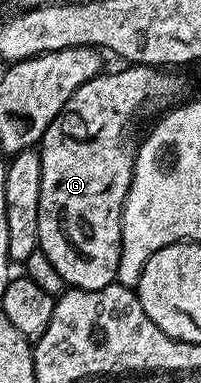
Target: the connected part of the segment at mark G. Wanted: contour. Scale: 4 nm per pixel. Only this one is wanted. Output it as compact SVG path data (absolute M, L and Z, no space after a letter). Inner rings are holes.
M130 65L122 67L119 73L109 73L103 71L97 77L92 78L88 83L84 83L68 99L68 103L52 119L48 131L44 131L40 142L40 152L42 155L42 178L40 179L40 239L38 248L41 256L46 256L46 261L58 272L58 277L62 281L67 281L67 286L84 291L100 291L104 287L115 284L118 280L118 268L120 267L120 251L122 250L122 208L126 202L126 196L130 190L130 180L134 174L134 154L136 152L136 137L134 141L134 120L145 111L146 105L162 105L165 101L170 101L178 93L178 81L173 77L173 72L162 67L151 67L149 65Z

